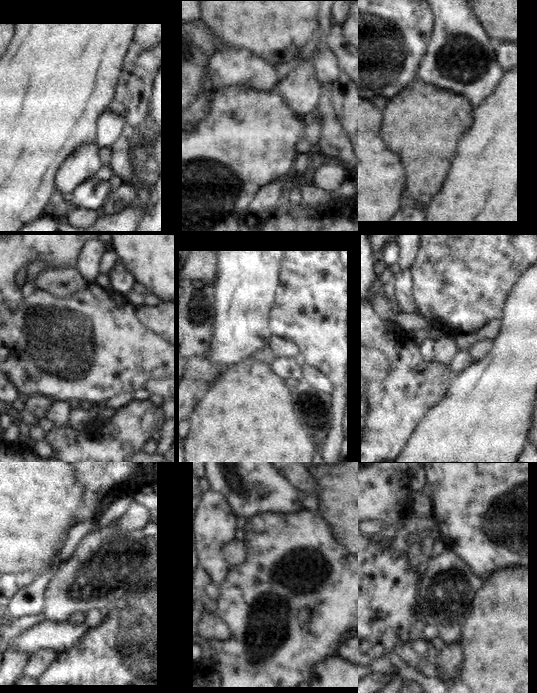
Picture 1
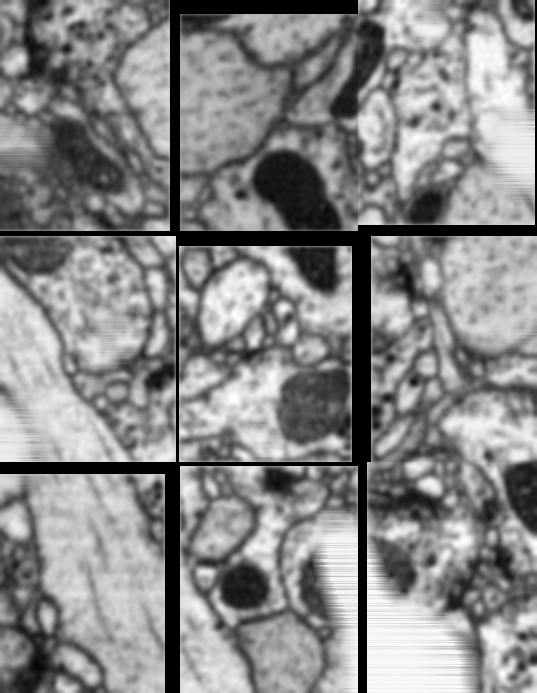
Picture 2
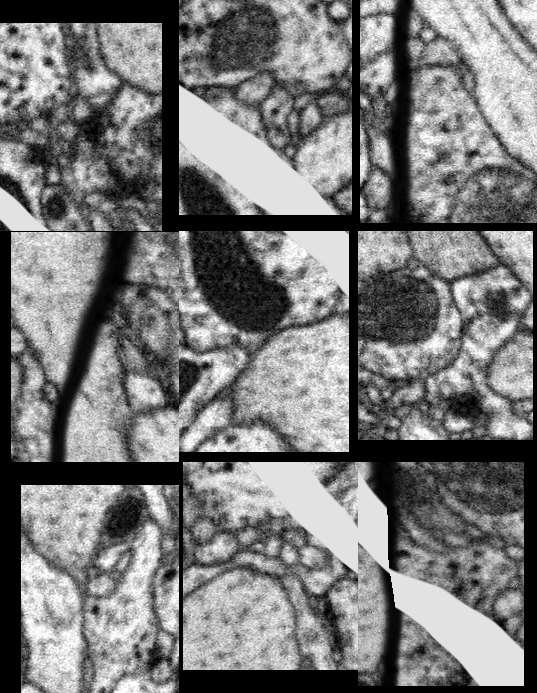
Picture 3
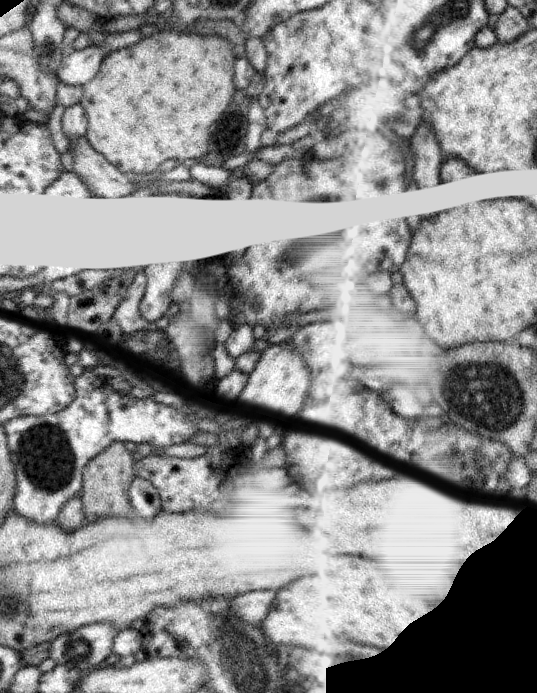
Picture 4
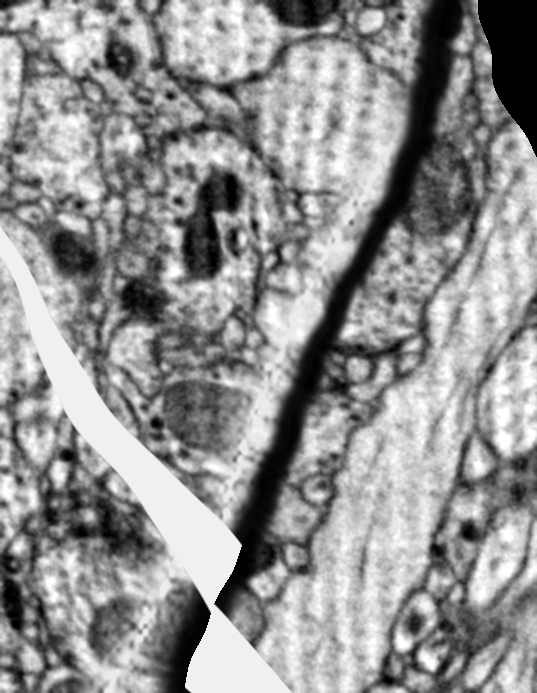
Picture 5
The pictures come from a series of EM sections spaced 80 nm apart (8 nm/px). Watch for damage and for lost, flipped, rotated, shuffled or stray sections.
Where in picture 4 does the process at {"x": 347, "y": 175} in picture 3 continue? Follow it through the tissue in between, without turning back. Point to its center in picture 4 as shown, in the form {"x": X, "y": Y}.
{"x": 276, "y": 386}

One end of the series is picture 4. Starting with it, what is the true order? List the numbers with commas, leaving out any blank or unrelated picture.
4, 5, 1, 2, 3

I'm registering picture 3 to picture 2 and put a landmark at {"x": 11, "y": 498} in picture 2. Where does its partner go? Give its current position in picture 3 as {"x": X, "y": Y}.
{"x": 153, "y": 425}

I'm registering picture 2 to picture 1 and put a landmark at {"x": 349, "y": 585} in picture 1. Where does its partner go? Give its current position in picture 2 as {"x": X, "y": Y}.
{"x": 238, "y": 191}

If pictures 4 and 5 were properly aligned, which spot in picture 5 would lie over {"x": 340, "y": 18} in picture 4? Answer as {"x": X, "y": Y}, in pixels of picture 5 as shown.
{"x": 39, "y": 106}

